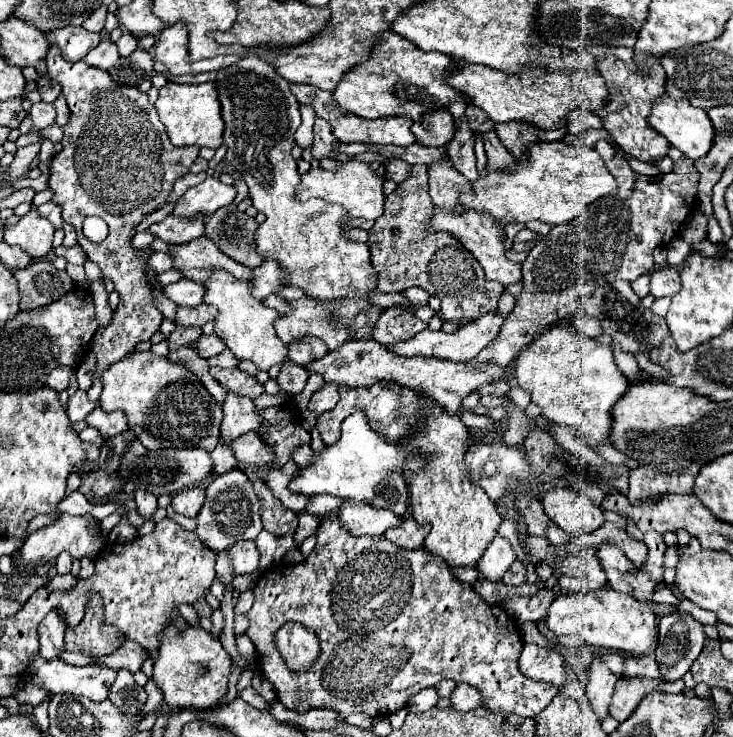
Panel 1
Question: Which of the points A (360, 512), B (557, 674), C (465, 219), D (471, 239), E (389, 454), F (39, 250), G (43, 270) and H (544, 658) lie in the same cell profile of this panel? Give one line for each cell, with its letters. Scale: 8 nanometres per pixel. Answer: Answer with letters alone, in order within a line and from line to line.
A
B H
C D
E
F
G

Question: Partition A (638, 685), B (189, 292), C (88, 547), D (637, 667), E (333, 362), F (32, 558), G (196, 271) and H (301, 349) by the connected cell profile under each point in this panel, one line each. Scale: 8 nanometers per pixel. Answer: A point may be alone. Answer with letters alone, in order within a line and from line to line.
A
B
C F
D
E
G
H

